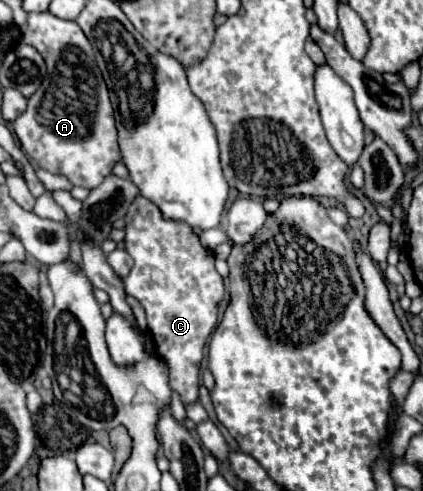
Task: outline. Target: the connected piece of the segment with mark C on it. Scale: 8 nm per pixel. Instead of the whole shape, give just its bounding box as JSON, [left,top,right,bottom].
[121,196,225,406]

